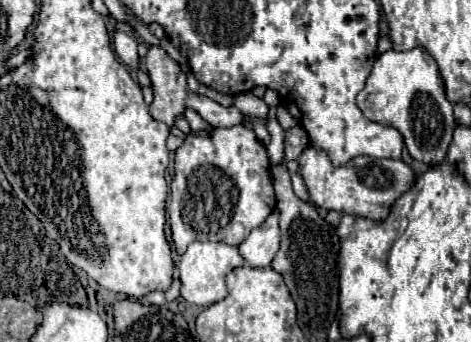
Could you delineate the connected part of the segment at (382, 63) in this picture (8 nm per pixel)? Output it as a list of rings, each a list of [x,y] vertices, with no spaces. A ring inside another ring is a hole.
[[[415,47],[411,51],[401,51],[401,53],[387,51],[383,55],[379,55],[375,59],[375,65],[373,65],[367,81],[365,81],[365,87],[359,91],[357,105],[369,121],[375,121],[379,125],[391,125],[391,127],[399,129],[399,133],[403,135],[405,147],[415,161],[435,167],[435,165],[443,163],[447,157],[447,149],[451,145],[451,133],[455,131],[455,117],[453,117],[453,105],[445,97],[437,63],[427,61],[425,57],[427,57],[425,51],[419,47]]]

